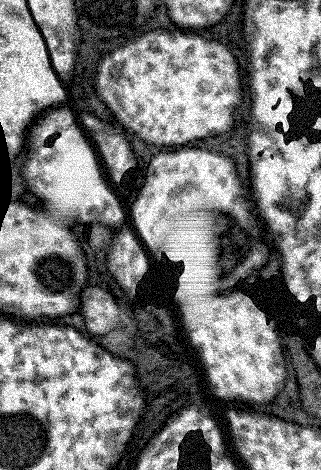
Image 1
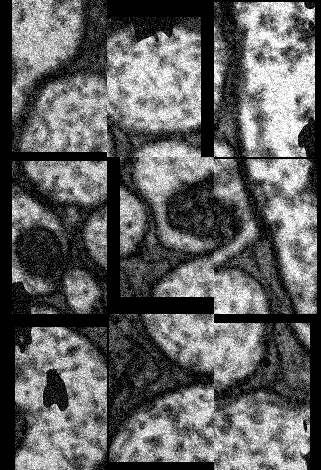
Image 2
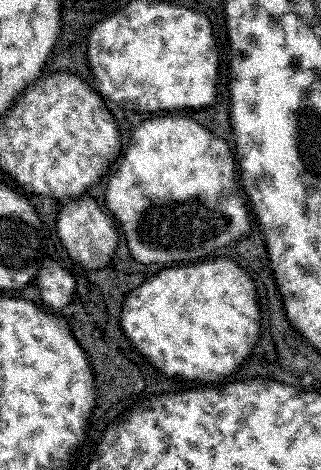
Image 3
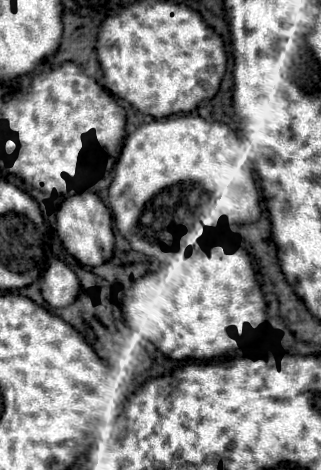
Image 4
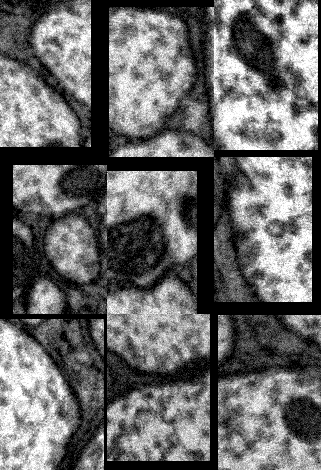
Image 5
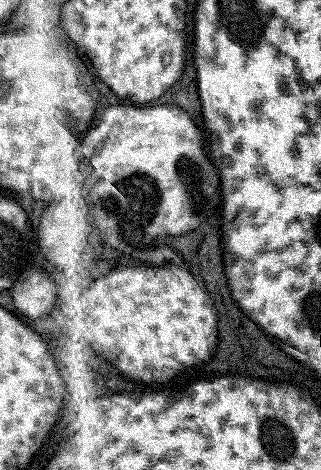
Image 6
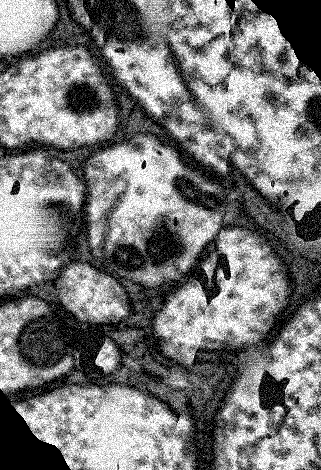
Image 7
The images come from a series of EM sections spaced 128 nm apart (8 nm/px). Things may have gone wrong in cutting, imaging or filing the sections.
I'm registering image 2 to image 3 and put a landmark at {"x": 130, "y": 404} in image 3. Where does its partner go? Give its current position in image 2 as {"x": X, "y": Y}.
{"x": 143, "y": 400}

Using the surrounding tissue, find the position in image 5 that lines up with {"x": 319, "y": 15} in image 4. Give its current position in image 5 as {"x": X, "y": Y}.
{"x": 292, "y": 33}

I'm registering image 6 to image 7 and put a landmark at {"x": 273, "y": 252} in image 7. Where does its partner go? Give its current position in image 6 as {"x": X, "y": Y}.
{"x": 208, "y": 320}

